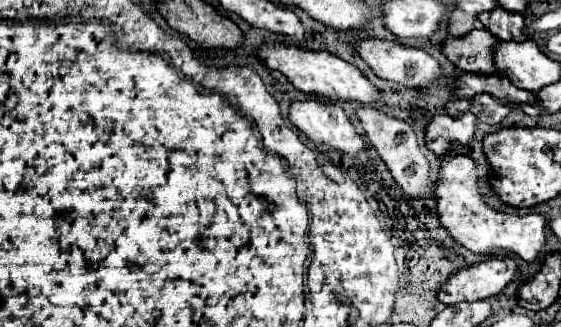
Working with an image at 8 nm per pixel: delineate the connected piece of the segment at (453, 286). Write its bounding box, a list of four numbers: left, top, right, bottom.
[438,256,516,304]

